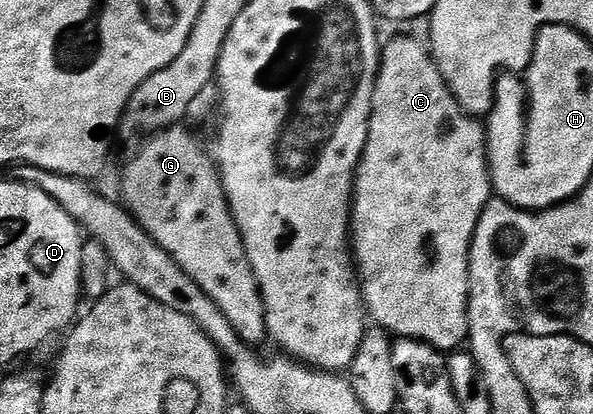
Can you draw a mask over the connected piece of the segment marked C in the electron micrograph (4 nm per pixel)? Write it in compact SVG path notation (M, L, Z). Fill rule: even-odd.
M397 36L381 49L381 71L377 73L373 91L373 113L369 123L369 137L353 181L351 251L355 257L361 294L372 323L378 328L385 329L394 337L415 338L448 354L460 349L469 339L469 247L473 245L473 235L479 218L491 199L487 132L480 119L470 116L468 112L462 112L443 74L437 68L437 63L433 61L430 49L424 43L422 44L413 36Z

